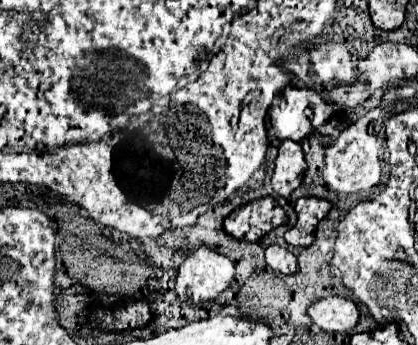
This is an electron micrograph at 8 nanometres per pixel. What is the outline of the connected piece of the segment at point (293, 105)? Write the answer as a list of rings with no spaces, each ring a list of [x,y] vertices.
[[[287,86],[269,108],[271,130],[279,140],[301,142],[315,128],[325,124],[337,106],[323,100],[313,88]]]

